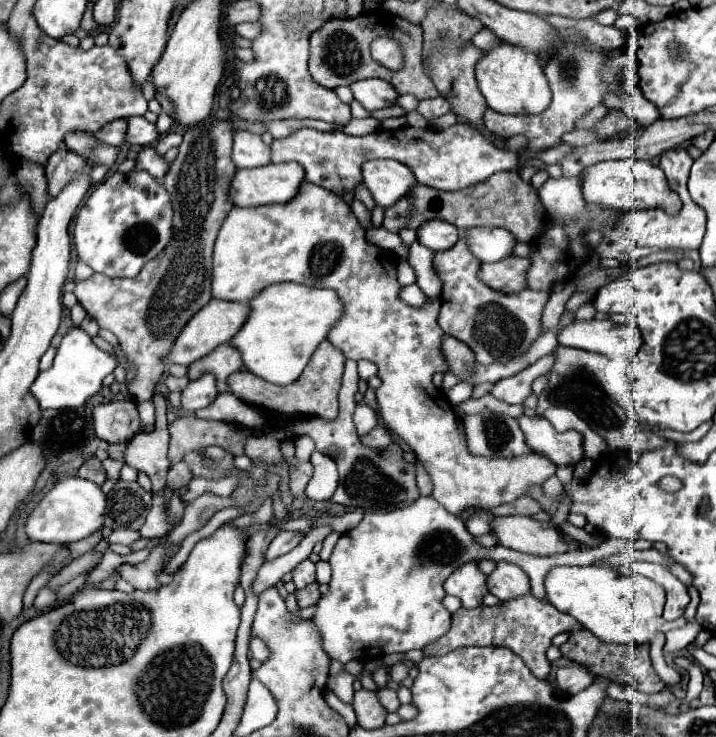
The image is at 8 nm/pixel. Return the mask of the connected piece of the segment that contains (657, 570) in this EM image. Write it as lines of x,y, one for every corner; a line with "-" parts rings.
633,563
631,571
643,577
649,577
651,581
659,583
665,589
665,607
663,607
663,619
673,621
683,615
687,603
689,603
689,593
687,587
673,577
665,567
653,565
653,563

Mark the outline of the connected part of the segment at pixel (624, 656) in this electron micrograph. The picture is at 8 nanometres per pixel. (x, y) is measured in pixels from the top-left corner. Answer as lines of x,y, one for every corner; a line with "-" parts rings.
579,629
579,631
571,633
569,641
563,643
559,647
559,651
561,651
563,657
585,665
593,675
601,675
601,677
607,677
607,679
617,681
617,683
633,685
635,689
639,689
643,693
657,693
657,691
661,691
665,687
665,683
653,671
651,657
649,657
649,645
613,645
613,643
603,643
593,633
589,633
587,629

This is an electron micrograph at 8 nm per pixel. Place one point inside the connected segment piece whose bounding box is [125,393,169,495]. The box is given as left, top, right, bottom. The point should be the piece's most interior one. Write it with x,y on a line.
148,453

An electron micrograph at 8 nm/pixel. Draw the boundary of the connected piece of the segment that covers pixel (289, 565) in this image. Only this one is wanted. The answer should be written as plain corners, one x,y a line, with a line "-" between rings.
315,527
307,533
307,537
301,541
301,545
297,549
293,549
287,555
281,555
273,561
267,561
259,569
259,577
255,579
255,595
261,595
263,589
269,589
273,585
277,585
281,581
281,577
285,573
289,573
293,567
297,567
303,559
307,559
309,553
313,551
315,543
323,541
329,533
331,533
331,527

